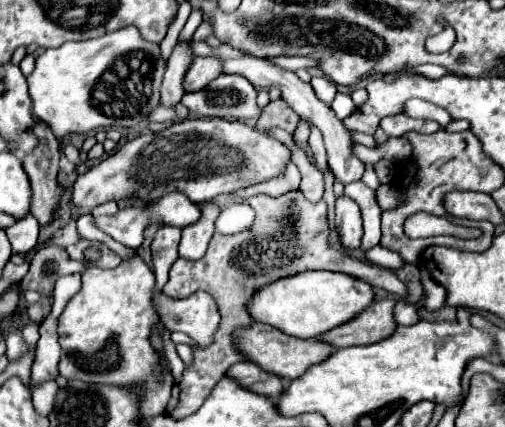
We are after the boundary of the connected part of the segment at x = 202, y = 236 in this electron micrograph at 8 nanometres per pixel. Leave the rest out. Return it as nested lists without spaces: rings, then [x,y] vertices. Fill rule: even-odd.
[[[208,204],[202,208],[200,222],[182,228],[180,240],[180,256],[184,258],[200,258],[206,252],[206,246],[214,234],[214,220],[218,214],[218,206]]]

